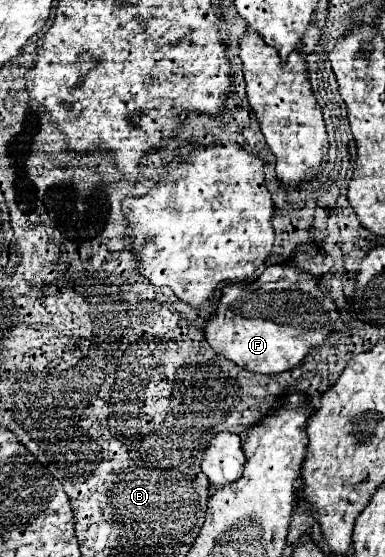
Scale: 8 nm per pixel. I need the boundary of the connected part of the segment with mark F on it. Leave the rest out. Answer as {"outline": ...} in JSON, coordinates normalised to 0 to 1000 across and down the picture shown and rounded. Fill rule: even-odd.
{"outline":[[[704,474],[662,506],[574,517],[558,564],[532,578],[532,610],[626,661],[719,671],[777,657],[813,621],[865,600],[865,585],[896,585],[896,578],[865,539],[829,521],[823,503],[777,481]]]}

